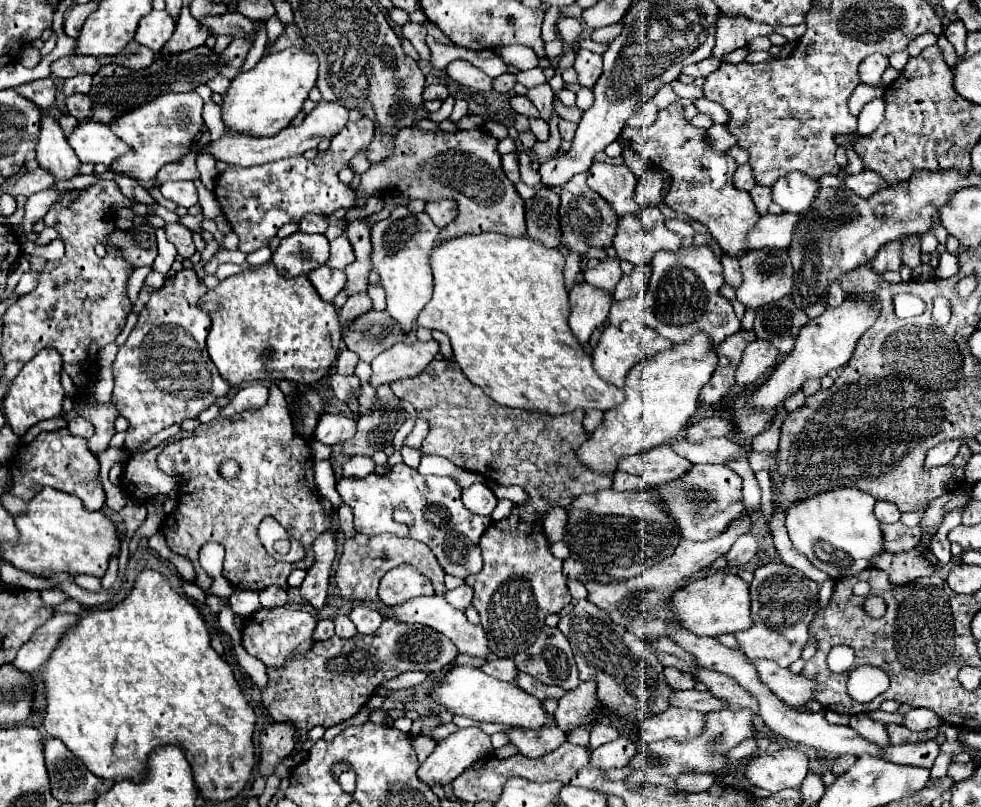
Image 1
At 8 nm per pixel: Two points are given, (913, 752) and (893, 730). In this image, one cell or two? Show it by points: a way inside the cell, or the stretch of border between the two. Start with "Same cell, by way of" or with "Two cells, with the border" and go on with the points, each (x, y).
Two cells, with the border (889, 744), (901, 745), (908, 743), (917, 743), (922, 742), (923, 740), (930, 740), (935, 738)

